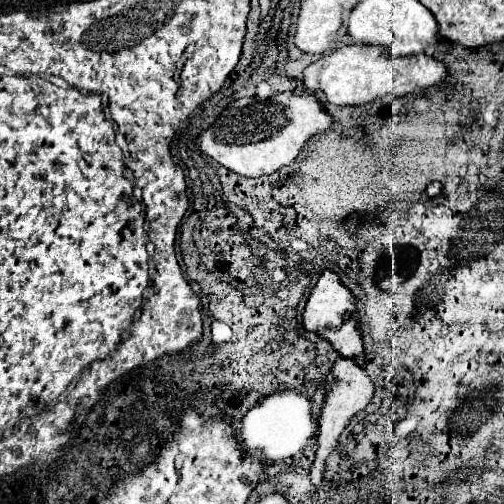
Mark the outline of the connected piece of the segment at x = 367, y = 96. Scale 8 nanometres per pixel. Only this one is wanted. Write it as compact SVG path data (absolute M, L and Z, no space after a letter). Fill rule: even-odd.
M341 45L331 53L325 53L319 61L311 63L303 71L303 87L307 91L323 91L333 105L365 105L375 97L417 93L429 87L441 87L445 83L447 69L433 57L413 55L407 59L391 59L383 53L383 47L373 45Z

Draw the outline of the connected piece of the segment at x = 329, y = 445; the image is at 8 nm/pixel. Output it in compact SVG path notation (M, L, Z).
M339 357L339 359L333 363L333 367L331 367L331 371L327 371L325 379L331 381L331 389L325 393L325 403L323 403L321 409L319 409L319 437L317 437L319 449L317 449L317 459L315 459L313 467L311 467L311 481L313 481L313 487L315 487L315 489L319 489L319 487L325 483L325 481L323 481L325 457L331 455L331 451L335 449L337 439L339 439L341 431L347 427L349 419L351 419L355 413L363 411L363 409L367 407L367 403L371 403L371 397L373 397L373 391L375 391L371 379L367 377L367 373L365 373L355 361L345 359L345 357Z

